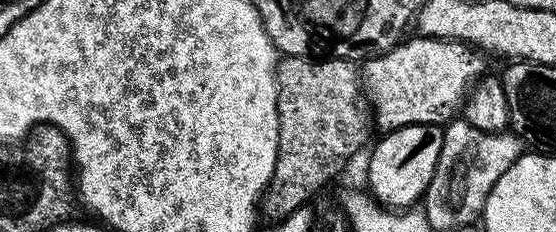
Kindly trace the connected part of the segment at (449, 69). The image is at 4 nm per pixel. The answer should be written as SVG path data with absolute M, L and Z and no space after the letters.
M420 36L411 38L395 49L387 51L386 54L368 59L363 66L363 89L371 107L371 118L376 125L378 122L385 132L398 130L404 126L435 126L454 121L464 107L469 91L482 81L486 73L484 72L486 55L475 46L442 38Z

